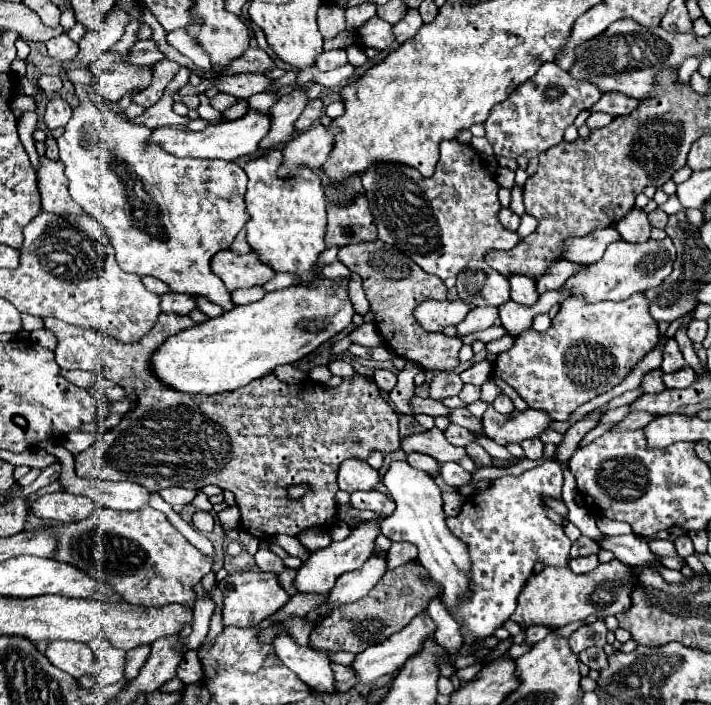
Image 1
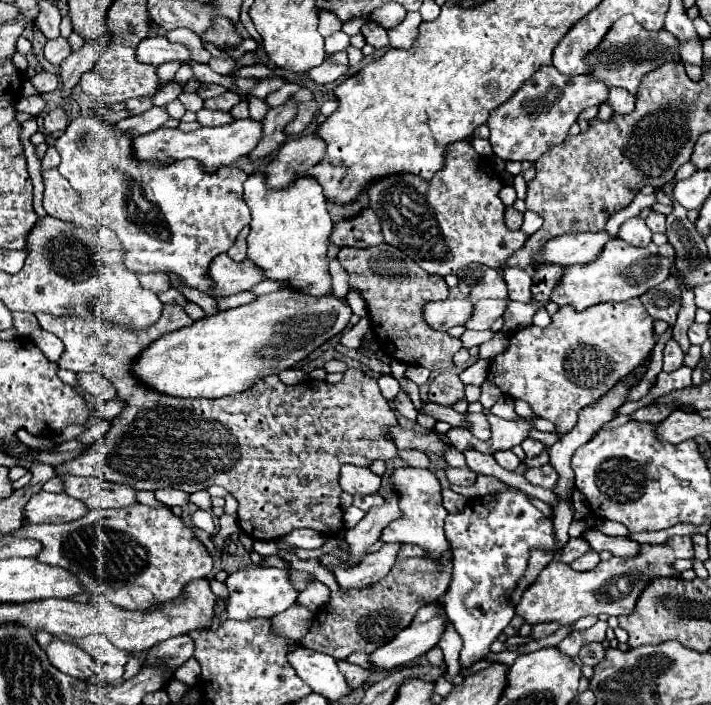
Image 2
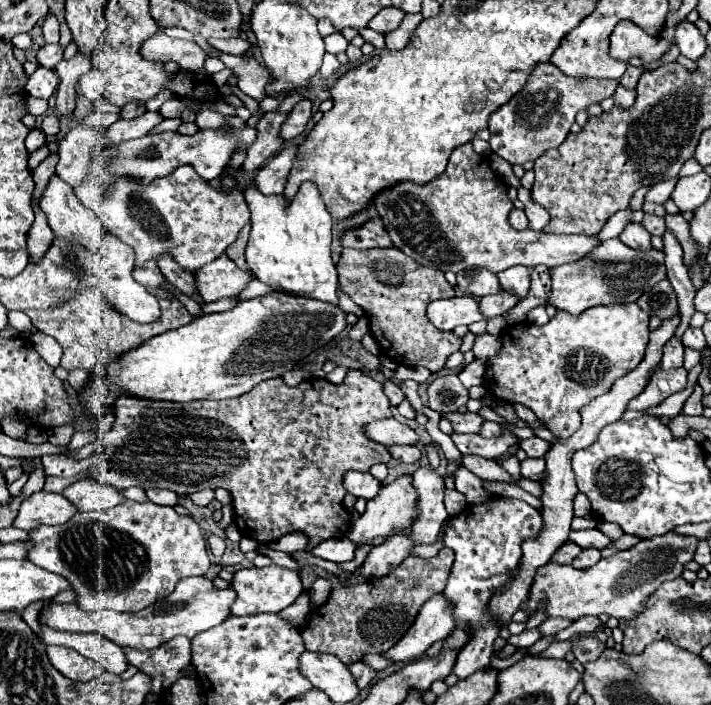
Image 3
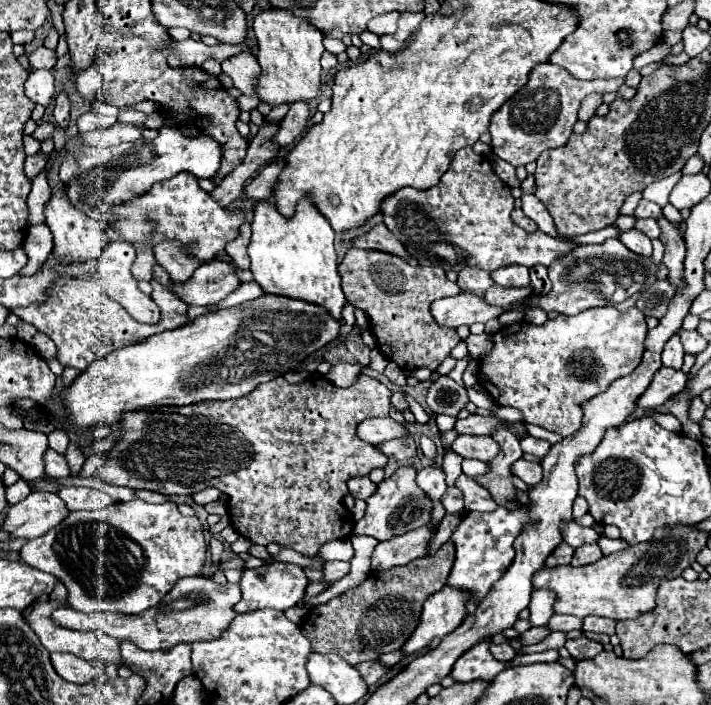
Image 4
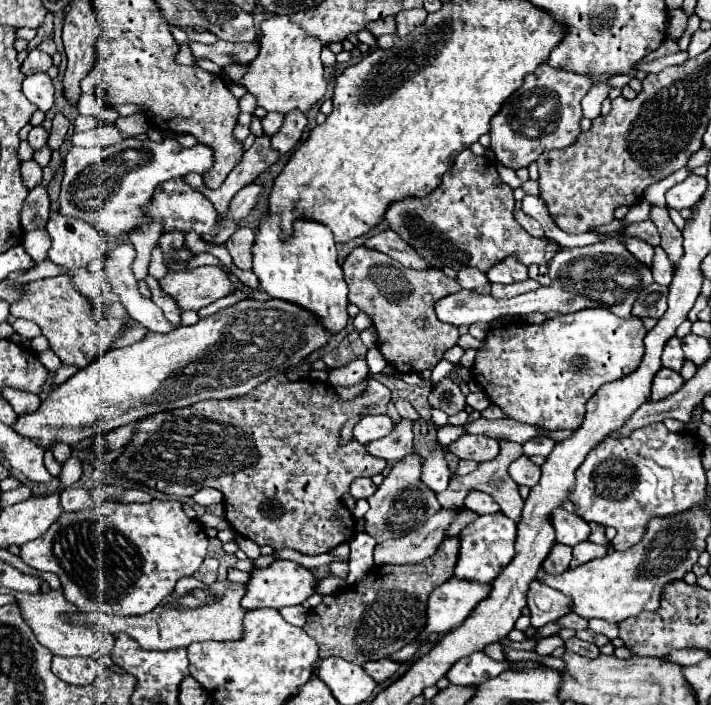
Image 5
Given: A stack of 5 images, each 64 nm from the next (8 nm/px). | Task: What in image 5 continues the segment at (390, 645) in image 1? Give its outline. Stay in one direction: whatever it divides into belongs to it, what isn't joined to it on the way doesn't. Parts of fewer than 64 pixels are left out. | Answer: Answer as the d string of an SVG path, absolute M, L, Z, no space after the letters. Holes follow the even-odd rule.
M454 578L444 582L428 598L426 626L424 632L420 632L416 638L416 644L426 642L430 634L446 634L458 628L476 608L476 604L488 596L488 592L490 584L476 584Z

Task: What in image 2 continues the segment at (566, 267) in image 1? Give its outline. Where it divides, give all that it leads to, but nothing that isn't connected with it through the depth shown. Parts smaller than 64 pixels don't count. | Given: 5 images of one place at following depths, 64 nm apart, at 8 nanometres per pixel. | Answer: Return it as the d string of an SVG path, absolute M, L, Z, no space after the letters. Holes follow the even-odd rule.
M542 264L534 270L534 286L532 286L532 294L534 300L548 300L550 292L556 288L556 284L560 282L560 276L564 272L564 266L560 264Z

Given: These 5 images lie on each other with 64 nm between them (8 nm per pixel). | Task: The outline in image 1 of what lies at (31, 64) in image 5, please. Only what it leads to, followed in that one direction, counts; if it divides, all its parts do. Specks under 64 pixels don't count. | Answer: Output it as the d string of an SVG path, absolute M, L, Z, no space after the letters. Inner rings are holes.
M62 34L62 36L56 36L56 38L48 40L46 48L48 48L48 54L56 60L70 60L80 50L78 44L68 38L68 34Z

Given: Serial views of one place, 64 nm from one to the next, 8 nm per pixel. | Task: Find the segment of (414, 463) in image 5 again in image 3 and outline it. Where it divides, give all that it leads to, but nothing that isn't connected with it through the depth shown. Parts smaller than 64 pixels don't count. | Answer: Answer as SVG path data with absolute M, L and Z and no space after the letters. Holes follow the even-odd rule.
M400 476L396 478L394 482L390 482L388 486L380 488L378 496L368 500L368 506L366 506L366 512L352 524L352 528L348 530L348 538L356 544L356 546L362 546L362 544L368 544L372 542L374 538L378 536L388 536L394 528L404 528L412 522L412 518L416 516L416 508L414 508L414 502L416 502L416 492L412 488L412 480L410 476Z

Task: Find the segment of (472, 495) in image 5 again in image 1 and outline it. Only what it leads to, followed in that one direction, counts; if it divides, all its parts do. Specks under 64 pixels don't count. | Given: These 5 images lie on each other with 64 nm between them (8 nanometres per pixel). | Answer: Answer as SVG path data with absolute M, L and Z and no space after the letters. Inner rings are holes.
M446 462L446 464L442 464L440 474L442 474L444 482L446 482L448 486L454 486L454 488L464 486L464 484L470 480L470 474L468 474L458 462Z

